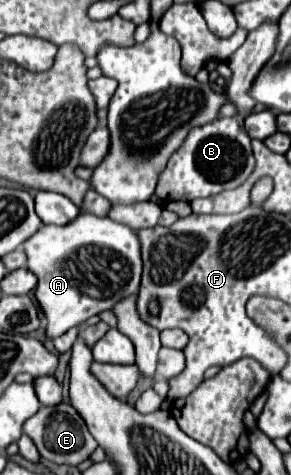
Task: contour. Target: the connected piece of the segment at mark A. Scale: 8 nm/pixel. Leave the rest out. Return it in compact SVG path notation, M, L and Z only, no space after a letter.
M80 212L78 220L66 226L42 226L30 240L26 240L24 252L28 256L28 268L38 276L36 300L44 310L46 336L50 340L74 326L80 326L90 316L114 308L114 304L118 304L120 300L138 294L142 274L138 232L126 224L110 220L108 216L100 218L88 212Z

